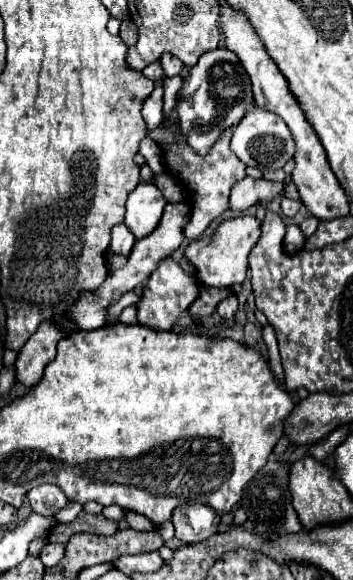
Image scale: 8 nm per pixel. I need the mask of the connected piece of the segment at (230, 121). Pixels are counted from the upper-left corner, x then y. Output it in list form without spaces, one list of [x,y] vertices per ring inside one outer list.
[[[216,48],[212,52],[202,54],[196,66],[192,66],[192,70],[188,72],[188,78],[184,78],[178,94],[180,96],[176,110],[180,130],[188,146],[192,146],[192,150],[196,150],[196,154],[200,156],[208,154],[220,134],[224,130],[234,128],[246,114],[248,106],[254,104],[250,78],[236,54],[232,54],[228,48]]]

